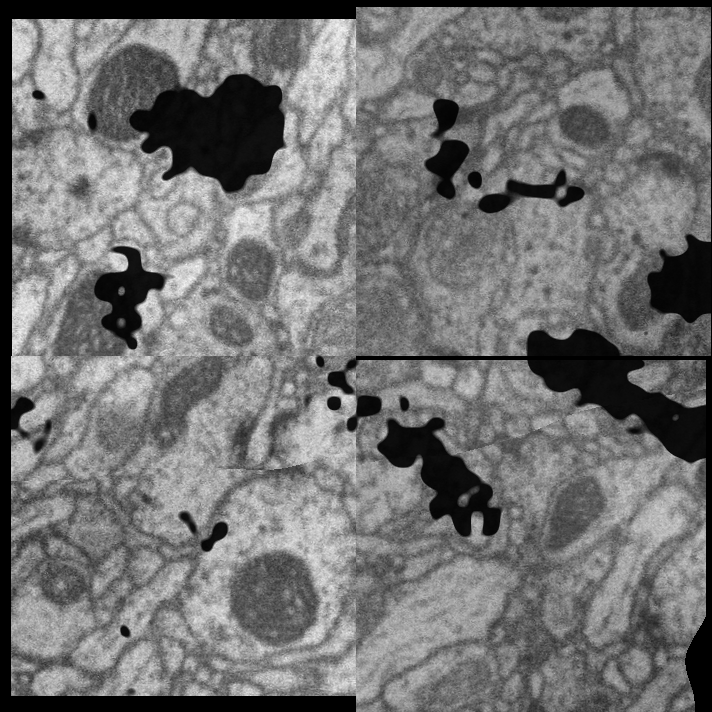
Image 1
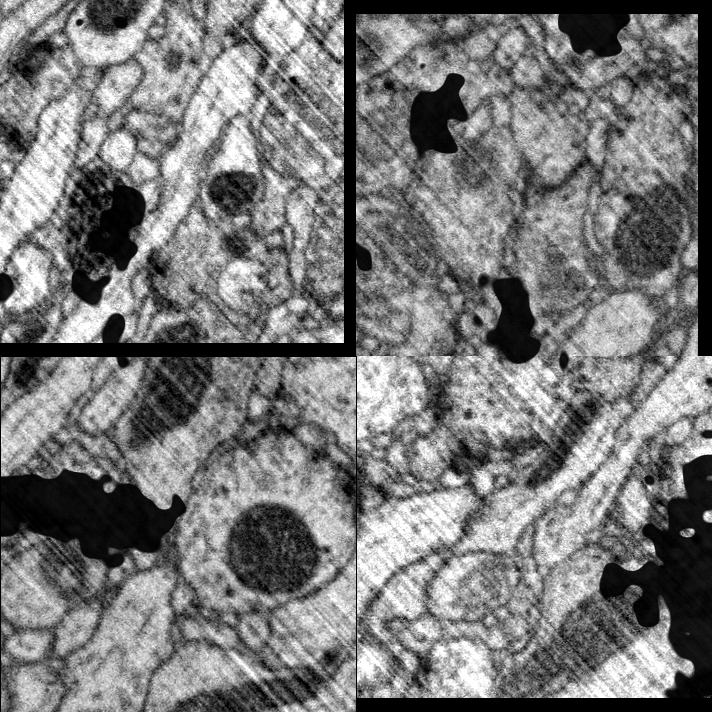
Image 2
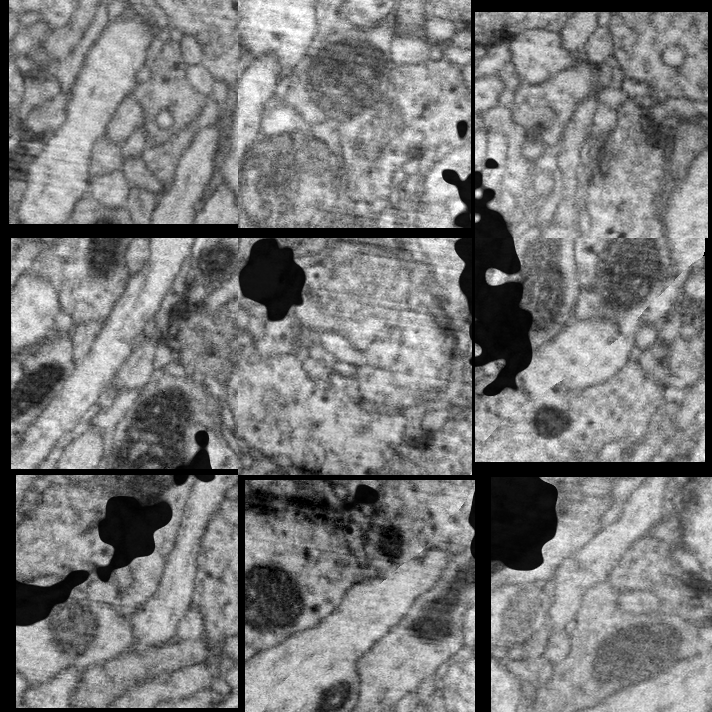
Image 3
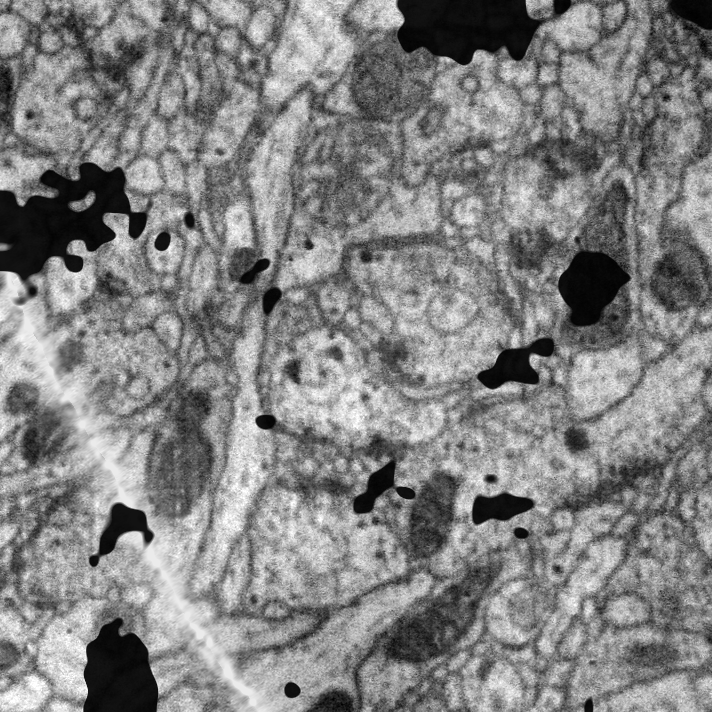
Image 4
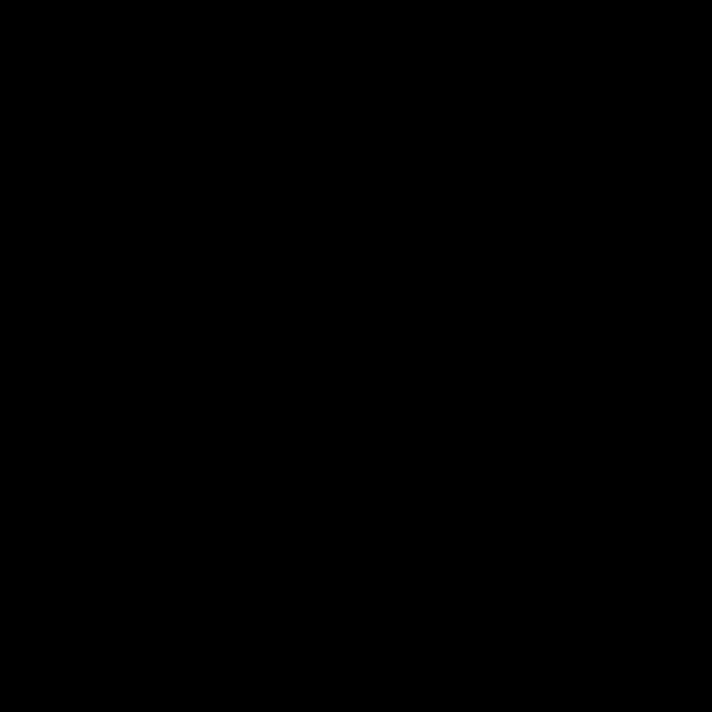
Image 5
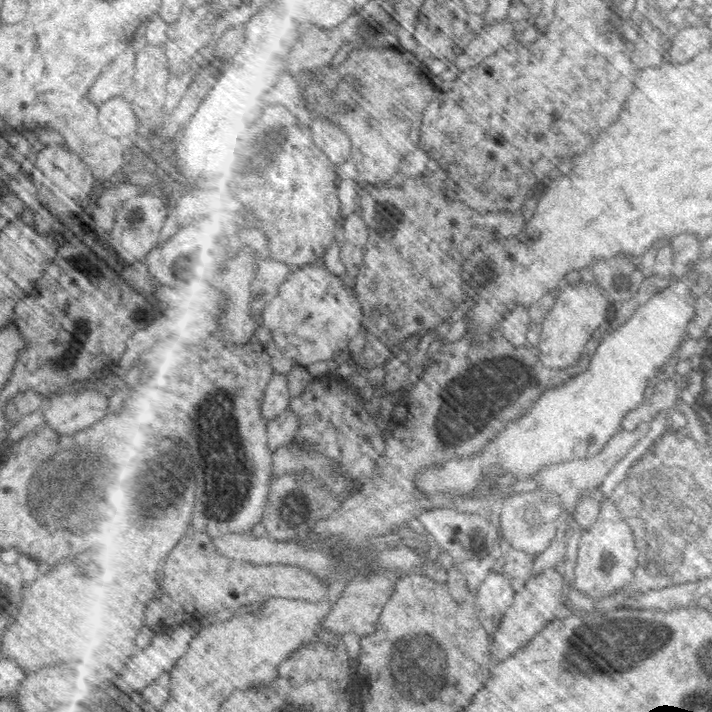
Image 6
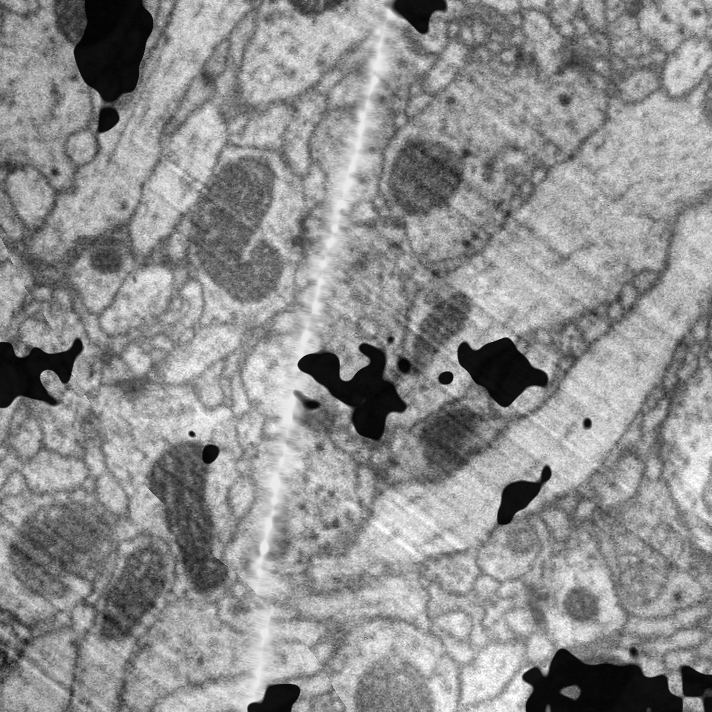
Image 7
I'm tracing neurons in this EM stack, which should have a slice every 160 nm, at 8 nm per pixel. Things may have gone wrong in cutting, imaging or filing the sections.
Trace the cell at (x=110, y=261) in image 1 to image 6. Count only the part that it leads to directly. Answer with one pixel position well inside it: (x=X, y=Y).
(x=116, y=116)

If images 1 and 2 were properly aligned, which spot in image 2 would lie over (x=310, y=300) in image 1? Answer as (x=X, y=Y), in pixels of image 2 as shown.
(x=309, y=200)

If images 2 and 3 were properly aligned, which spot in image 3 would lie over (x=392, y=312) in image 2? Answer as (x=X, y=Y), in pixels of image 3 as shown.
(x=383, y=344)

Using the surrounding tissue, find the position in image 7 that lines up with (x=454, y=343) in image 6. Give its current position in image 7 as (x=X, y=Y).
(x=426, y=381)

